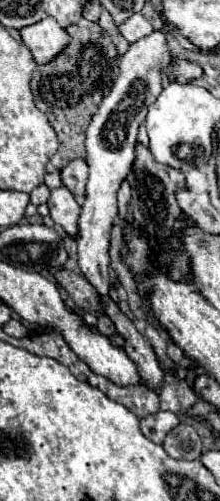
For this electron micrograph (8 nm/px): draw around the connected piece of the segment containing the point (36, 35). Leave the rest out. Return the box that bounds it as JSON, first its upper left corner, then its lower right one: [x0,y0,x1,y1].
[19,17,69,63]

